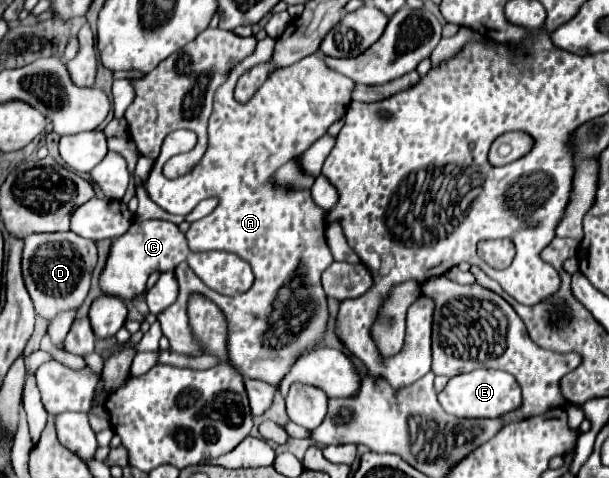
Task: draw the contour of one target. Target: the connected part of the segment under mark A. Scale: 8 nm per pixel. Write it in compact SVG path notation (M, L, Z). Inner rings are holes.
M272 38L260 40L254 54L238 62L214 94L214 110L208 120L208 148L192 172L174 180L163 174L163 165L174 154L188 152L196 144L194 132L176 130L164 139L160 154L144 182L148 198L172 214L188 214L196 202L218 196L218 208L194 222L186 232L188 244L194 252L234 252L252 264L256 276L248 292L238 298L228 298L210 290L186 264L180 264L174 270L180 284L178 300L158 314L162 334L170 340L170 350L186 356L204 354L204 348L188 322L188 298L192 294L202 294L216 302L226 318L230 360L246 378L264 382L280 382L290 372L290 364L298 358L298 350L306 350L322 338L328 322L328 308L320 274L334 260L324 236L326 210L314 204L308 190L294 192L272 188L270 176L282 164L308 150L338 118L344 116L354 90L350 78L330 70L320 56L312 54L288 68L272 72L270 80L266 80L246 104L240 104L234 98L236 80L244 70L268 62L272 50ZM276 266L282 266L282 270L276 272Z

